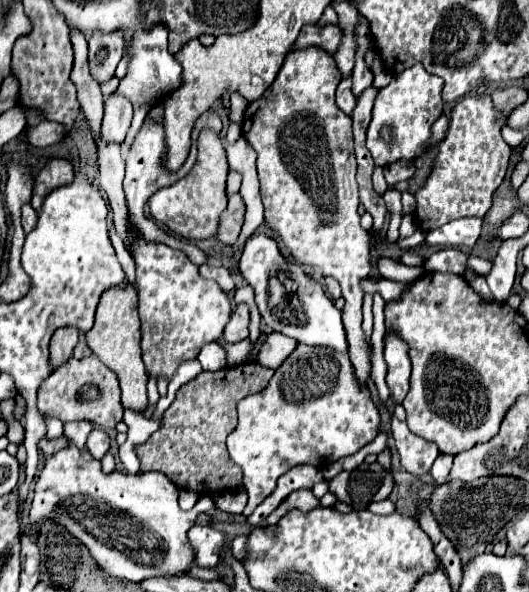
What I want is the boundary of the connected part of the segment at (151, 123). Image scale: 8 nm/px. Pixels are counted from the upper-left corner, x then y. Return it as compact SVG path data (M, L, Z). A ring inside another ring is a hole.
M156 103L156 105L148 111L148 115L146 115L146 119L144 119L144 125L142 125L142 129L140 129L140 133L138 133L138 137L136 137L136 141L134 141L134 145L132 145L132 149L128 151L128 157L126 157L124 191L126 191L126 203L128 203L128 221L130 221L132 231L138 233L138 235L142 235L144 241L148 241L148 243L164 243L164 245L168 245L168 247L172 247L172 249L182 249L182 251L188 255L188 259L190 259L194 265L199 266L208 261L206 253L204 253L202 249L198 249L196 245L184 241L184 239L178 239L178 237L172 237L172 235L164 233L162 229L158 229L158 225L156 225L154 221L144 219L142 207L144 207L144 203L150 199L150 195L152 195L156 189L168 187L168 185L176 183L178 179L182 179L182 177L192 169L192 165L194 165L194 161L196 161L196 139L198 139L198 133L200 133L204 127L210 127L210 129L214 129L216 133L220 133L222 123L220 123L220 117L216 115L214 109L202 113L202 115L196 119L196 123L194 123L194 129L192 129L192 147L190 147L190 153L188 153L184 165L182 165L178 171L168 171L168 169L164 167L164 159L166 159L168 145L166 145L166 135L164 135L164 121L162 121L162 117L164 117L164 107L162 107L162 103Z

